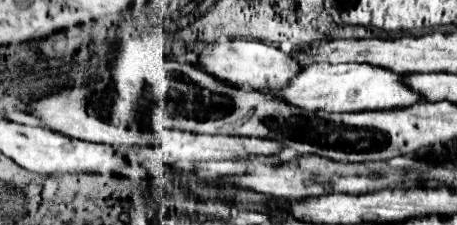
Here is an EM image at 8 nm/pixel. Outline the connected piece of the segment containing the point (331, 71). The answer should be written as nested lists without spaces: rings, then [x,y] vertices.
[[[302,57],[302,73],[290,81],[288,87],[272,91],[274,95],[304,107],[308,111],[324,109],[324,111],[370,111],[370,109],[390,109],[390,107],[408,107],[418,103],[422,95],[418,91],[410,91],[402,79],[406,75],[398,75],[396,71],[374,67],[368,63],[346,63],[346,65],[330,65],[330,63],[312,63],[308,57]]]

